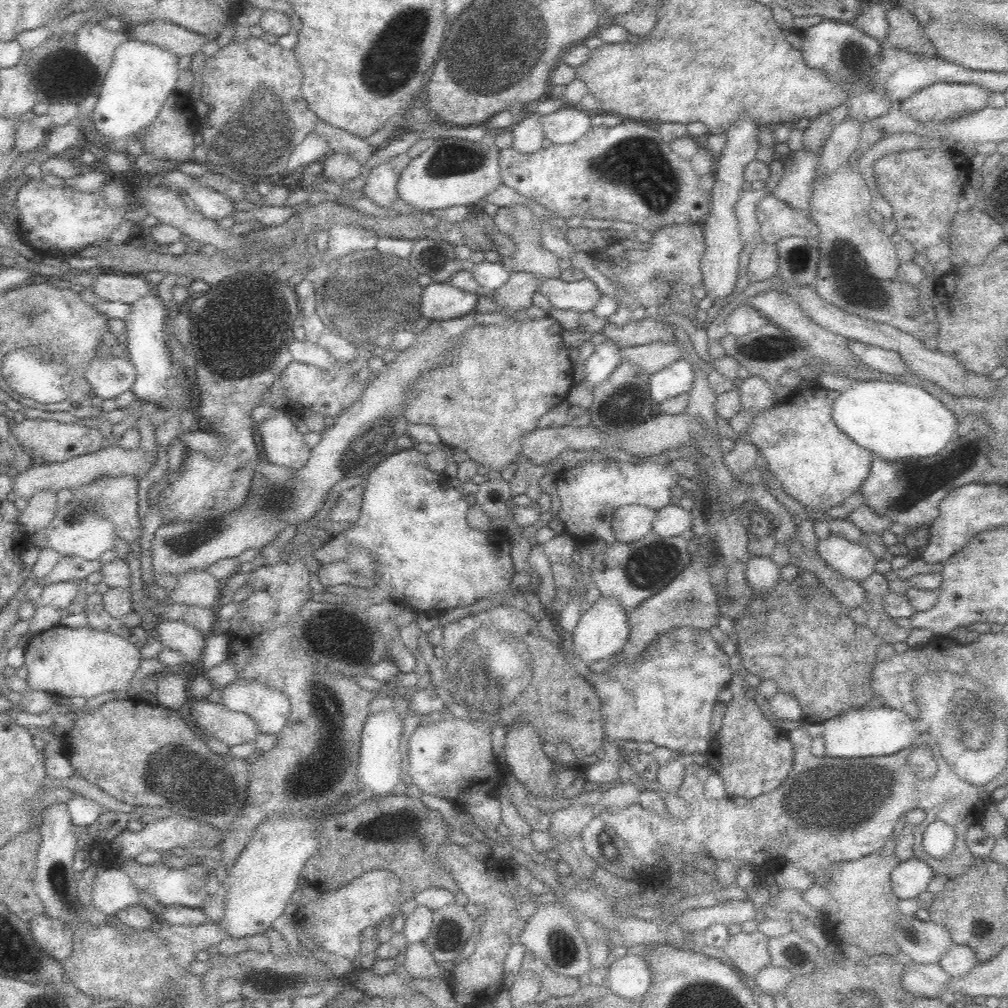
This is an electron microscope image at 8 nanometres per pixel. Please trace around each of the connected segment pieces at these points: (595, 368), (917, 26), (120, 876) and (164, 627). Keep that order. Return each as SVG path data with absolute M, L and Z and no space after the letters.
M612 341L595 346L594 352L585 362L584 378L581 385L592 392L620 364L621 348Z
M895 3L888 11L886 45L908 51L920 57L938 56L932 41L926 37L922 24L914 16L911 6Z
M120 865L99 868L97 877L91 885L93 896L98 900L98 906L106 914L116 914L119 910L144 900L138 890L134 889L132 879L126 875L126 871Z
M164 620L157 626L157 638L164 647L179 652L186 661L196 660L205 647L205 635L184 620Z

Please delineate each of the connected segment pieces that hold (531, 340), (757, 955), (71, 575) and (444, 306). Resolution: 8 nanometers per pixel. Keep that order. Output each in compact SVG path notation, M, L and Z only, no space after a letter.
M549 315L535 320L512 319L468 328L444 364L434 366L412 382L406 396L408 406L404 417L410 424L434 426L444 446L467 452L478 465L489 467L489 471L502 472L509 465L518 463L523 436L536 428L543 414L554 412L554 407L566 399L574 385L575 363L566 355L567 348L561 335L563 329Z
M758 929L750 933L740 931L734 934L725 942L719 955L751 983L760 974L760 970L771 963L768 939Z
M61 556L58 564L53 566L52 572L49 572L44 578L36 581L43 588L54 584L55 582L70 582L85 580L92 572L101 570L99 561L85 560L78 556Z
M430 283L423 288L421 316L432 319L456 318L474 310L479 296L466 293L450 283Z

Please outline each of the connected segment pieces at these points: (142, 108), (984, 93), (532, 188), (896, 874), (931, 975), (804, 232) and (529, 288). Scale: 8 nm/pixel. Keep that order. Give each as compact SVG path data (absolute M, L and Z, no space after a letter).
M130 37L114 54L112 66L98 94L98 102L92 106L90 118L93 122L94 136L102 141L116 142L124 136L132 138L140 130L144 130L158 116L165 100L175 91L179 78L179 58L172 52L154 44L147 44Z
M936 82L900 102L901 110L920 122L946 122L978 112L992 92L967 83Z
M622 122L614 127L591 126L582 138L569 144L546 144L534 154L521 154L512 148L499 150L498 166L501 182L518 194L545 206L556 217L602 218L637 224L646 230L660 230L670 224L698 222L707 218L711 191L698 188L701 179L690 160L683 160L660 138L656 128L640 122Z
M911 858L900 861L900 864L892 870L890 886L900 900L917 899L918 895L926 890L933 876L934 869L927 862Z
M910 962L906 965L902 983L903 988L910 995L935 998L947 991L951 980L951 977L938 963L915 964Z
M773 193L758 200L755 215L764 243L776 245L778 240L788 236L819 236L818 225L811 218L809 211L793 209L788 203L777 199Z
M512 271L508 280L496 290L492 300L504 316L512 316L517 310L526 310L532 305L533 295L539 290L542 275Z

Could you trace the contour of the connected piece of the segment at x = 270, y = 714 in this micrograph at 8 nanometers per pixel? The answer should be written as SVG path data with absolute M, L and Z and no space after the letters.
M237 678L222 689L220 703L228 710L246 713L262 734L276 735L289 721L289 698L279 688L256 680Z

